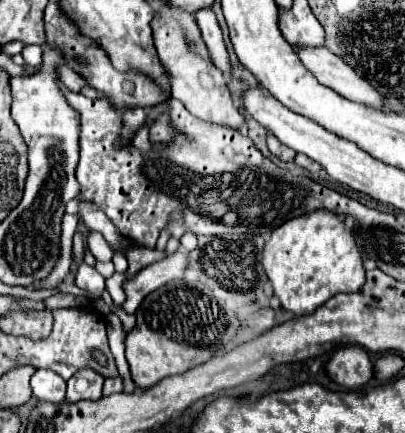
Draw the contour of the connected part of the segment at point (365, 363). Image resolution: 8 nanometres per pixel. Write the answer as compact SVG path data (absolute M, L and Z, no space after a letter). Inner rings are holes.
M357 346L339 348L327 364L327 374L339 386L349 390L367 384L373 376L373 364L369 354Z

